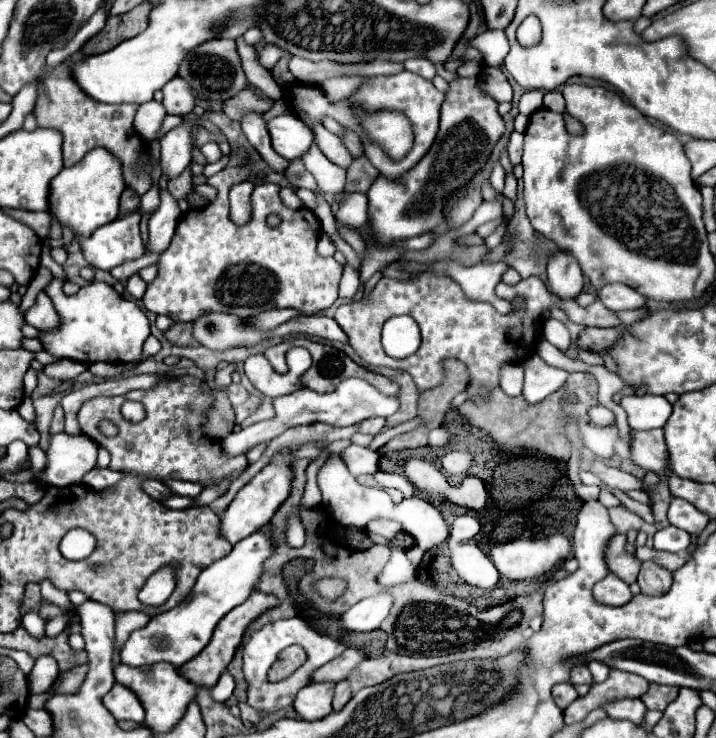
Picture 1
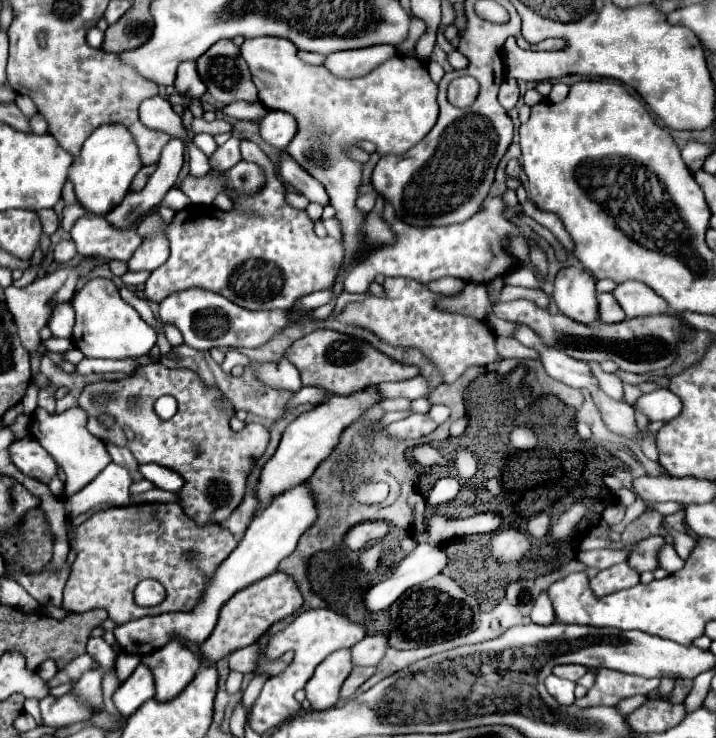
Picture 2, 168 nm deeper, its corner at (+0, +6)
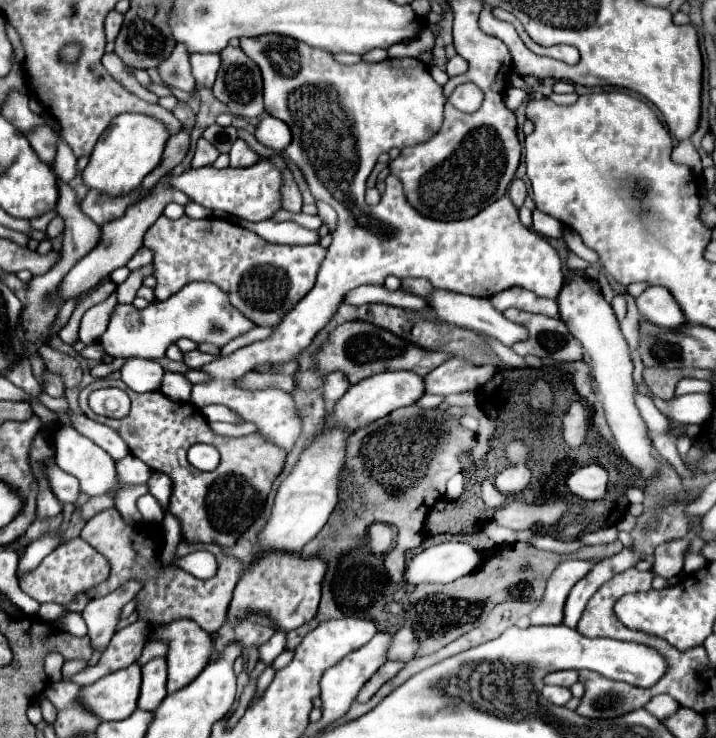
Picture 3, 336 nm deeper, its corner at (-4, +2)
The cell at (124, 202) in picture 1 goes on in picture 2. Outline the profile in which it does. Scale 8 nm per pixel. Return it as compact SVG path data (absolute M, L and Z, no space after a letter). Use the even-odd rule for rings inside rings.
M156 164L154 166L142 166L142 170L134 176L134 180L132 180L132 184L130 184L130 190L132 192L136 192L136 190L140 190L144 184L146 184L146 180L150 178L150 174L156 170Z

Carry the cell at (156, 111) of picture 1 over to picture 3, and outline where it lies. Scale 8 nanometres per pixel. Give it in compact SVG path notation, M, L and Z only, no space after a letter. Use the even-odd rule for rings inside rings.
M104 54L102 64L104 64L104 68L106 68L124 88L128 88L132 94L136 94L138 98L148 100L148 102L158 102L158 98L156 98L152 92L148 92L146 88L142 88L142 86L138 84L138 80L130 74L128 66L126 66L116 54Z

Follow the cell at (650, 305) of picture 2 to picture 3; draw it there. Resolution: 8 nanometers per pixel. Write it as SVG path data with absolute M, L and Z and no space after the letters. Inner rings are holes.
M650 286L644 294L636 298L636 304L642 318L662 328L676 328L686 324L684 312L672 298L670 290L664 290L664 286Z

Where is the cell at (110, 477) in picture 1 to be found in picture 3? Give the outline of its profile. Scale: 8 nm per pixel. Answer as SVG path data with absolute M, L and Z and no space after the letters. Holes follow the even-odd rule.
M154 472L146 484L148 484L148 492L150 492L164 508L168 508L168 500L170 500L170 492L172 492L170 478L168 478L166 474Z

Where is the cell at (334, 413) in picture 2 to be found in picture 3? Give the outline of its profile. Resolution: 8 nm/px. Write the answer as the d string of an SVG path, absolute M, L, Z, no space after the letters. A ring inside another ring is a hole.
M410 370L374 374L372 378L366 378L364 382L350 386L350 390L336 402L334 410L330 414L326 414L324 422L328 428L336 424L336 426L348 426L350 430L356 430L400 406L410 406L410 404L418 402L422 396L424 396L424 376L412 374Z

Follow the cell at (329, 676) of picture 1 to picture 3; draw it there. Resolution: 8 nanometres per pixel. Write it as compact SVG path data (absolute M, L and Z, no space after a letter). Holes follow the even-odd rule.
M410 626L400 628L400 630L394 634L394 642L392 642L392 646L390 646L388 658L390 658L390 660L408 662L408 660L416 658L416 652L418 652L418 642L416 642L414 630L412 630Z

